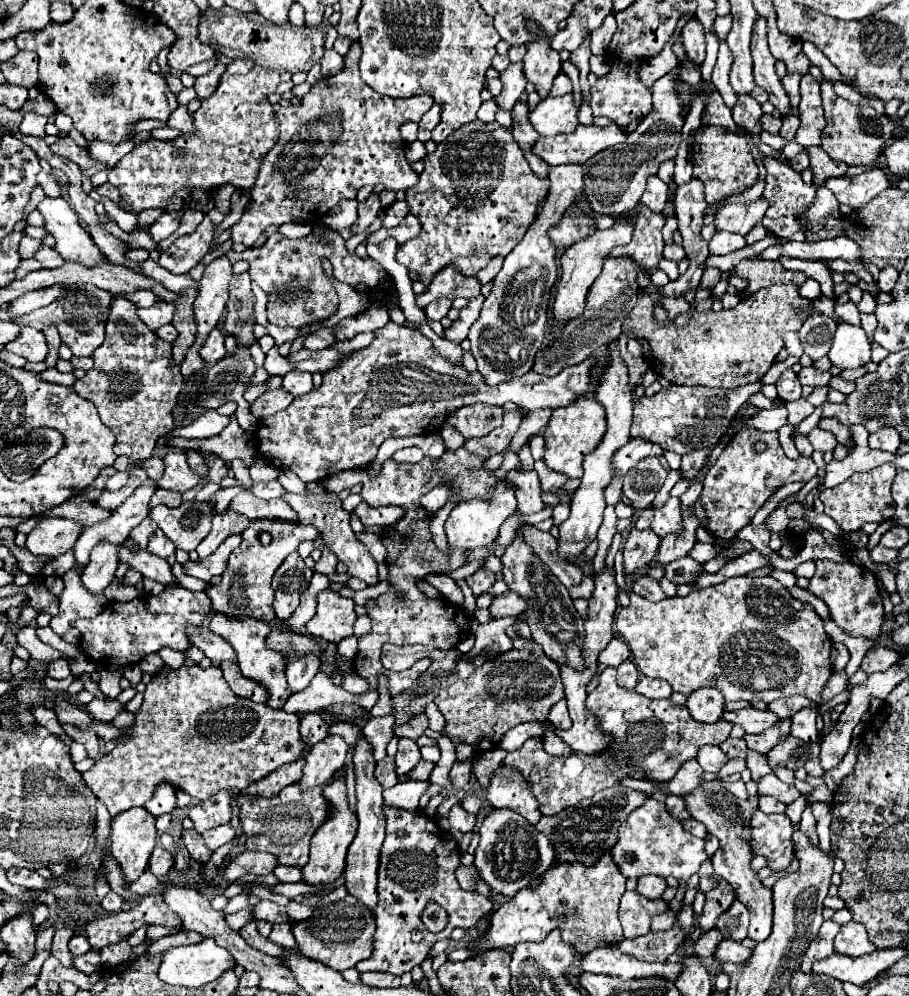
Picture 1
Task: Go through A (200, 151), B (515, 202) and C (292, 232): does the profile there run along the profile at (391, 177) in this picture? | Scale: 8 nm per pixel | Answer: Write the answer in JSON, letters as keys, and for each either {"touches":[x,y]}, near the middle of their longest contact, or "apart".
{"A":{"touches":[268,151]},"B":{"touches":[415,184]},"C":{"touches":[297,221]}}

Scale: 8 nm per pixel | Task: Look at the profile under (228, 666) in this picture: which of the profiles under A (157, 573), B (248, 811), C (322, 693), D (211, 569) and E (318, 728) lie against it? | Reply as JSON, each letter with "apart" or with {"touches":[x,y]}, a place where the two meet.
{"A":"apart","B":"apart","C":"apart","D":"apart","E":"apart"}

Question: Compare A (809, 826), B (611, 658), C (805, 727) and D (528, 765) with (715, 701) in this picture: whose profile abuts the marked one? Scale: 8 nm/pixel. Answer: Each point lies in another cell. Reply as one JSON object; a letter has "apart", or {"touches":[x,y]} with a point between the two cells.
{"A":"apart","B":"apart","C":"apart","D":{"touches":[697,720]}}

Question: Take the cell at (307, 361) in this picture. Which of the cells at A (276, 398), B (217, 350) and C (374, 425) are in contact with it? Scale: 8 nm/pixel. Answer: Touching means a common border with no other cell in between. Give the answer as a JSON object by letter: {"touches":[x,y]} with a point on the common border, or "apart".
{"A":"apart","B":"apart","C":{"touches":[336,365]}}

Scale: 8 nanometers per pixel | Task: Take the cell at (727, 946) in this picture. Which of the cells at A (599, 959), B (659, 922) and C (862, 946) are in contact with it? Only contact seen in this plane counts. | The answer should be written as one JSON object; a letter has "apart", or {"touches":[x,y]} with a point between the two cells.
{"A":"apart","B":"apart","C":"apart"}

